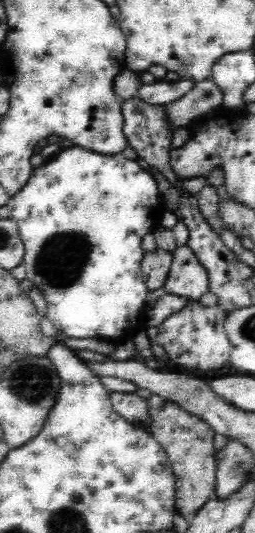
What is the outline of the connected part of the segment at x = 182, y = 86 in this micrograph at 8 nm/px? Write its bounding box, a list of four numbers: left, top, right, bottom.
[138,76,193,105]

